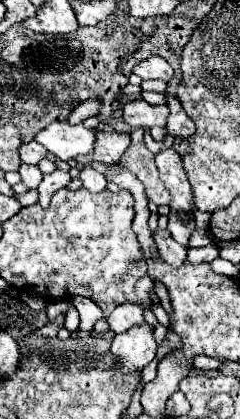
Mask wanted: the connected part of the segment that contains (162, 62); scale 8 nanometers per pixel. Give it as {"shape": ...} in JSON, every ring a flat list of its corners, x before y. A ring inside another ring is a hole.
{"shape":[[150,57,142,63,138,63,132,73,136,73,140,79,162,79,162,81,170,81,174,77,172,67,166,63,166,59,162,57]]}

